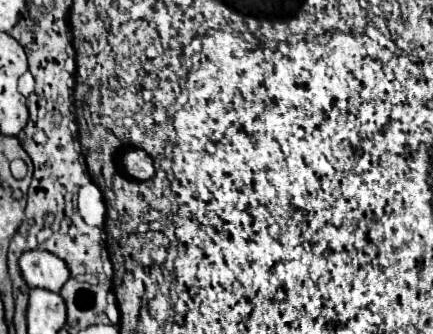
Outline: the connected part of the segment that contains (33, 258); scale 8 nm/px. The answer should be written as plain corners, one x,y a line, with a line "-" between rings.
26,251
20,257
20,271
32,289
40,287
56,293
70,277
66,263
50,251

